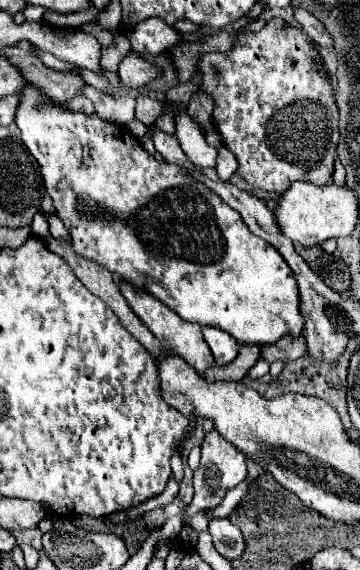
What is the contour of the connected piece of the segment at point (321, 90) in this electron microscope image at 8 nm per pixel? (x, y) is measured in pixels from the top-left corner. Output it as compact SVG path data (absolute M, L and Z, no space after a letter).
M271 18L267 20L267 24L257 32L257 34L245 34L239 32L237 40L233 44L233 48L229 52L209 52L209 54L201 54L197 58L197 72L201 74L201 80L197 84L197 92L203 94L211 94L215 98L215 110L213 110L213 126L219 132L219 136L223 138L223 146L227 146L227 150L231 150L239 162L237 174L255 190L265 190L269 194L281 194L283 190L287 190L287 186L295 180L301 182L309 182L309 184L331 184L333 182L333 168L335 168L335 154L337 154L337 144L339 144L339 106L335 102L333 96L333 84L329 80L329 76L323 72L323 64L321 64L321 54L319 50L309 42L309 38L303 34L301 28L291 26L289 22L285 22L283 18Z

